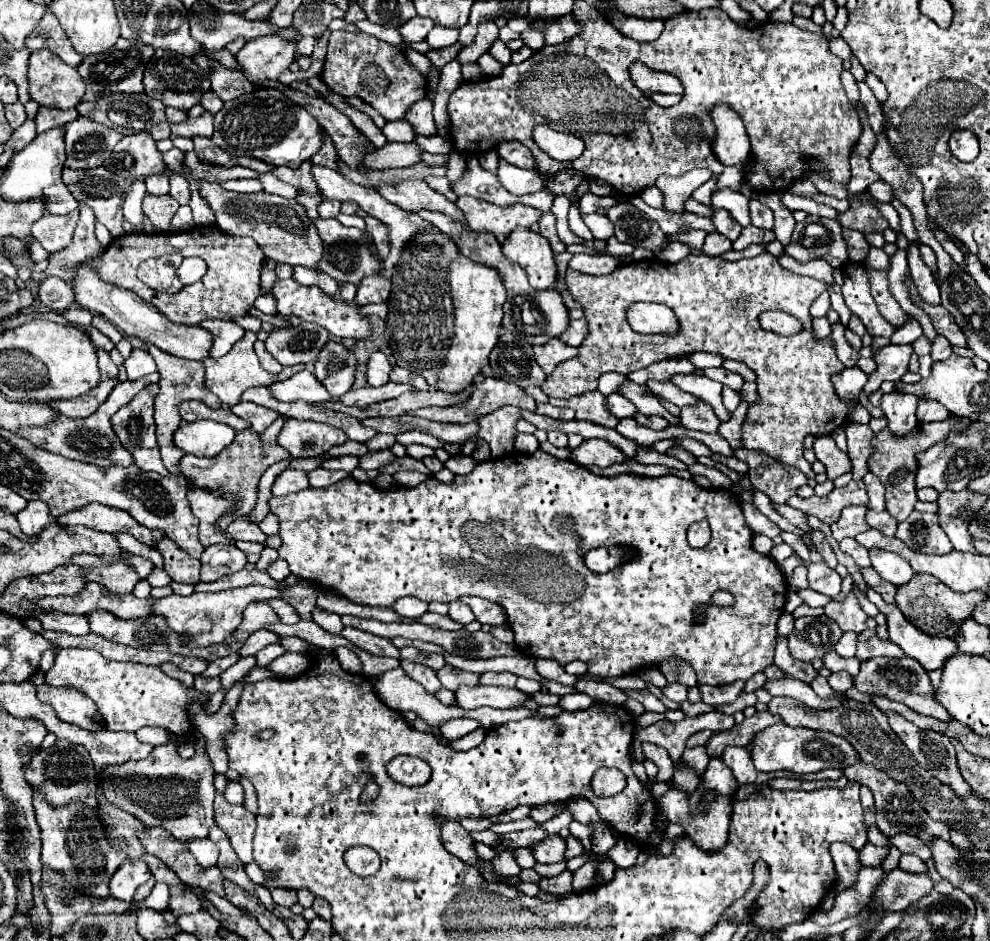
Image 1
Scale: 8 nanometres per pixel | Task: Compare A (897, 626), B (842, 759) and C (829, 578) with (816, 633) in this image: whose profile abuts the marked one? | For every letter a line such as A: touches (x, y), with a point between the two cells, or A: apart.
A: apart
B: apart
C: apart

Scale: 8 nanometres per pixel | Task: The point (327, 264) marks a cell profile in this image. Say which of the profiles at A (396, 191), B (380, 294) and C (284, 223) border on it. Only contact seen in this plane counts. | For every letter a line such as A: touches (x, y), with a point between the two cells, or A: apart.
A: apart
B: touches (368, 275)
C: touches (320, 241)

